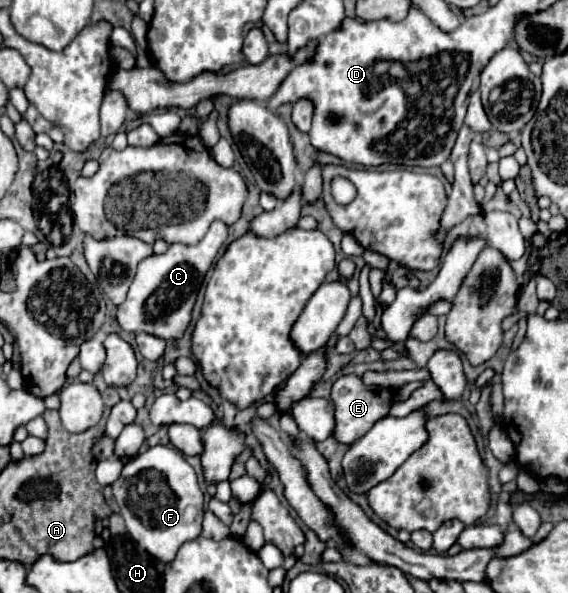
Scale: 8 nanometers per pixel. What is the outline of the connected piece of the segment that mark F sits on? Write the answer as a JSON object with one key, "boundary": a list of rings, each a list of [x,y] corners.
{"boundary":[[[167,445],[149,447],[123,467],[121,477],[111,487],[113,497],[121,507],[127,531],[159,561],[171,563],[183,543],[201,535],[203,491],[193,467],[185,461],[185,455],[179,449]]]}

